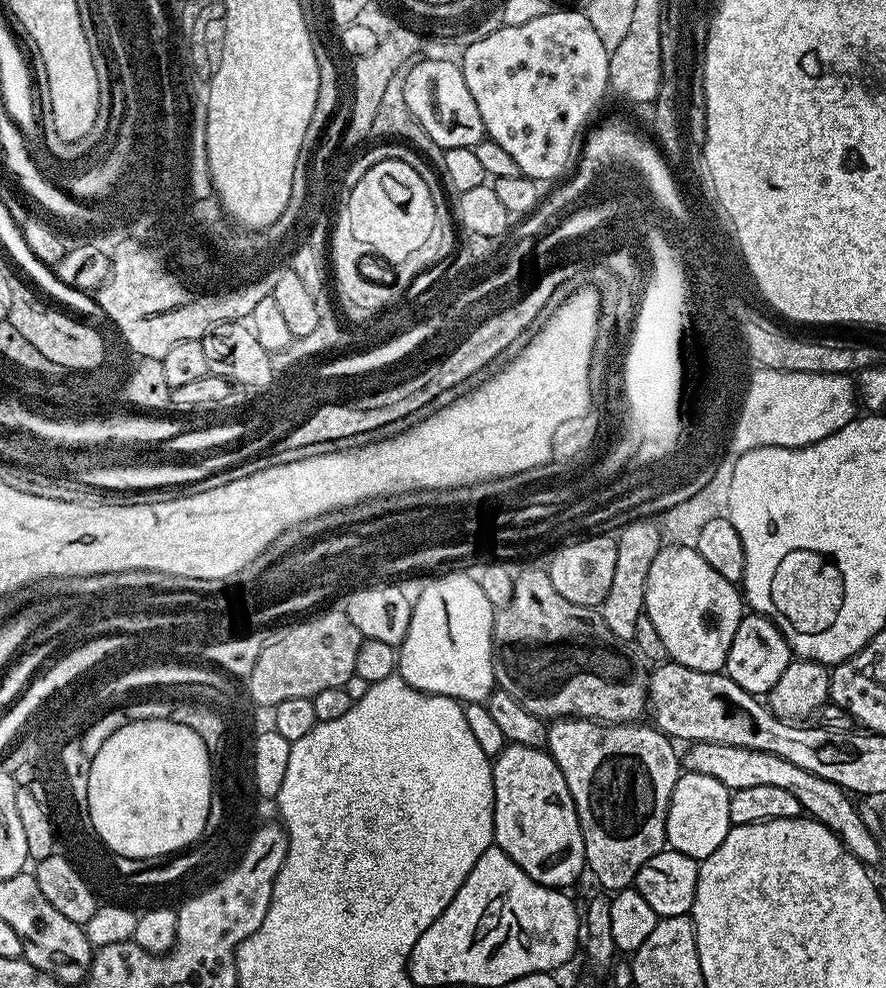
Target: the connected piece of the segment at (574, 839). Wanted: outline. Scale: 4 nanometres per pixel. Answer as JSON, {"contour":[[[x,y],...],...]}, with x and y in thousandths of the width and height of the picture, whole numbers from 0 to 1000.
{"contour":[[[570,752],[555,769],[555,790],[559,857],[589,877],[603,893],[617,899],[644,900],[644,895],[661,883],[659,849],[648,808],[623,764],[614,757]]]}

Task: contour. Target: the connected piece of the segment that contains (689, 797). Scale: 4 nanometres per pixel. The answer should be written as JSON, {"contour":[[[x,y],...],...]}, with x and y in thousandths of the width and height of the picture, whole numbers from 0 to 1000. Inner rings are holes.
{"contour":[[[773,780],[763,788],[752,824],[752,844],[754,845],[752,854],[757,861],[774,864],[787,872],[796,870],[801,864],[806,864],[806,860],[810,860],[810,856],[815,856],[825,837],[827,837],[827,833],[824,828],[824,799],[815,796],[815,791],[810,791],[810,787],[801,787],[801,783],[783,783]]]}

